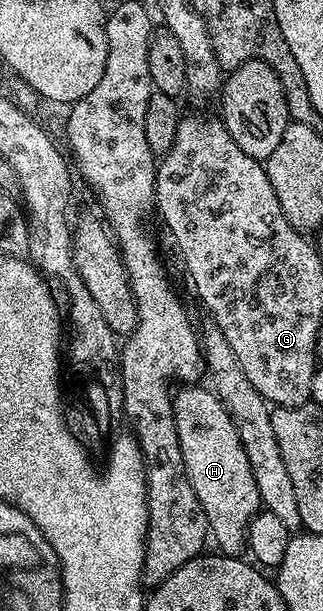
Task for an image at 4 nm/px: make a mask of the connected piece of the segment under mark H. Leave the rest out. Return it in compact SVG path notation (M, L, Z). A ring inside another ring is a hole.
M200 385L181 386L184 388L177 390L172 400L186 477L198 501L202 501L210 539L220 546L219 554L239 556L246 547L248 523L262 507L258 485L230 413L213 390L196 386Z

